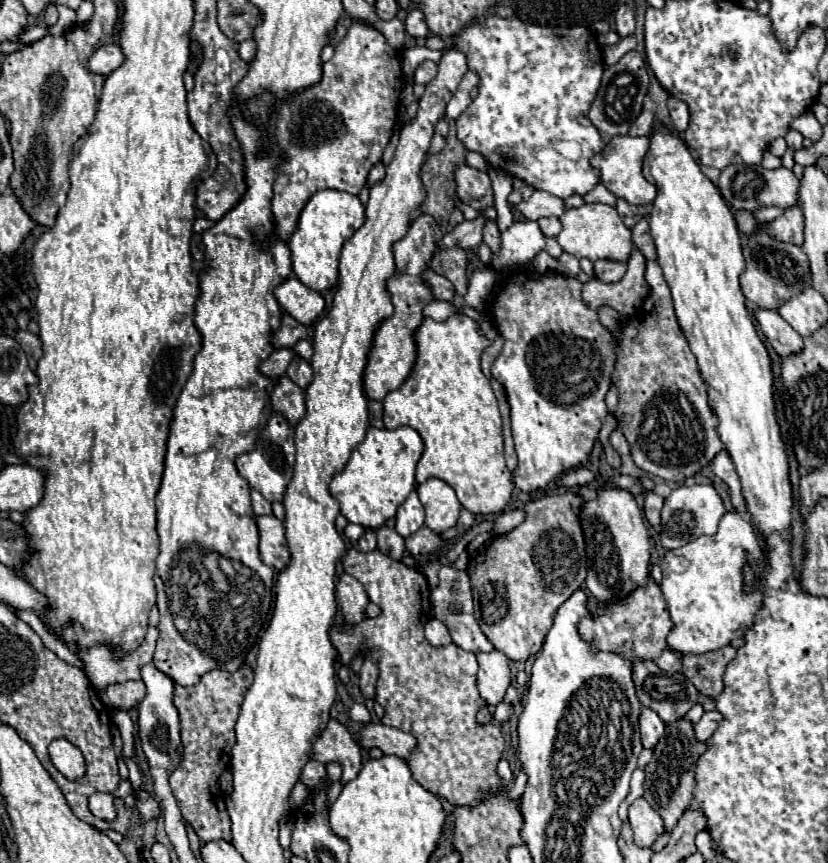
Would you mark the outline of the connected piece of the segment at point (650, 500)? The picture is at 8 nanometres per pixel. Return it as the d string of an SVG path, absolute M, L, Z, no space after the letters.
M654 491L646 493L646 501L644 501L644 515L648 519L648 523L654 529L660 529L660 509L664 505L664 499L658 497Z

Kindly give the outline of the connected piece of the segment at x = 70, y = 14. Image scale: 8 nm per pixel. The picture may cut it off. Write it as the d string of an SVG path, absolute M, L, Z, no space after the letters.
M58 7L58 13L60 13L60 19L58 19L58 23L54 25L54 27L50 27L48 29L48 35L54 35L54 37L60 37L60 35L64 35L68 29L72 29L74 27L74 23L76 23L76 11L72 11L72 9L68 9L68 7Z

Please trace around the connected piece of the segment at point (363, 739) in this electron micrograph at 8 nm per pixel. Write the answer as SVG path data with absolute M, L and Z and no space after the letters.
M370 723L362 727L358 743L364 749L378 747L384 755L396 755L400 759L408 759L410 751L416 747L416 739L410 733L404 733L396 727L388 727L382 723Z

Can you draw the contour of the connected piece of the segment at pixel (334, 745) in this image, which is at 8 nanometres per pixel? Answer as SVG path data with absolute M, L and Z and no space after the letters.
M334 719L328 721L324 733L316 741L312 757L324 765L338 763L342 767L342 785L352 781L362 767L360 747L354 743L348 729Z

